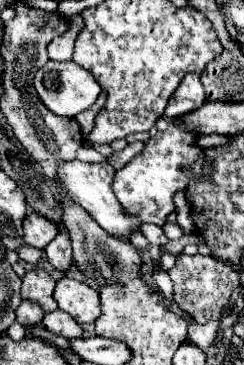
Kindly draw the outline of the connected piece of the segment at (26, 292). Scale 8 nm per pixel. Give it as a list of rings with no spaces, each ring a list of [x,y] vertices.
[[[32,269],[22,277],[22,297],[40,303],[44,311],[54,311],[58,305],[54,301],[56,281],[42,269]]]

